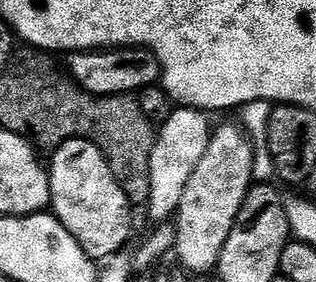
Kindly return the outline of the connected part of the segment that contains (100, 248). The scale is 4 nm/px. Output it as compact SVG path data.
M68 139L61 147L55 148L51 155L52 164L49 162L46 167L52 190L51 214L55 215L58 222L76 238L78 245L82 245L82 249L93 261L107 261L113 255L121 254L132 235L134 207L128 202L108 159L93 143L85 139Z

